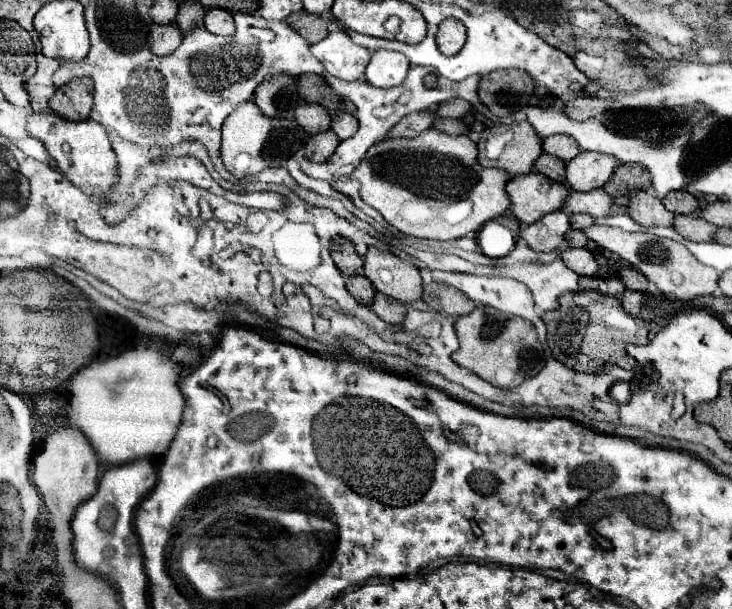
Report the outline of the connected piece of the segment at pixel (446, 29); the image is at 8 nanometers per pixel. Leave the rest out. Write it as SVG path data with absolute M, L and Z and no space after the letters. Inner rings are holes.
M446 18L444 22L440 22L438 26L438 34L436 34L436 42L438 42L438 48L452 56L456 54L464 42L466 42L466 30L464 30L464 24L456 18Z

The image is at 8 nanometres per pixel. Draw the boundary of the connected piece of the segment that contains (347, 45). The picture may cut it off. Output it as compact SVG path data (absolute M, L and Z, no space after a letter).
M344 30L330 32L322 42L312 46L312 54L324 64L326 72L342 80L360 80L372 52L352 42Z

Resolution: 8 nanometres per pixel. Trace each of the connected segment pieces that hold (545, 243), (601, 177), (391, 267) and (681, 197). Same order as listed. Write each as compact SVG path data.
M556 210L540 218L538 222L524 226L520 236L528 242L530 248L540 252L550 252L560 246L566 232L570 230L570 220L564 210Z
M580 152L566 164L566 184L580 192L600 188L608 182L608 178L612 178L618 164L620 162L610 154Z
M368 248L364 256L364 276L374 288L398 302L414 302L422 296L422 278L418 268L392 252Z
M680 190L680 192L670 192L664 198L664 206L672 214L694 214L698 210L698 200L692 194Z

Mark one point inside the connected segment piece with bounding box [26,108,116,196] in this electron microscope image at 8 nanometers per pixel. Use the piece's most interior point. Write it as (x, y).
(82, 151)

